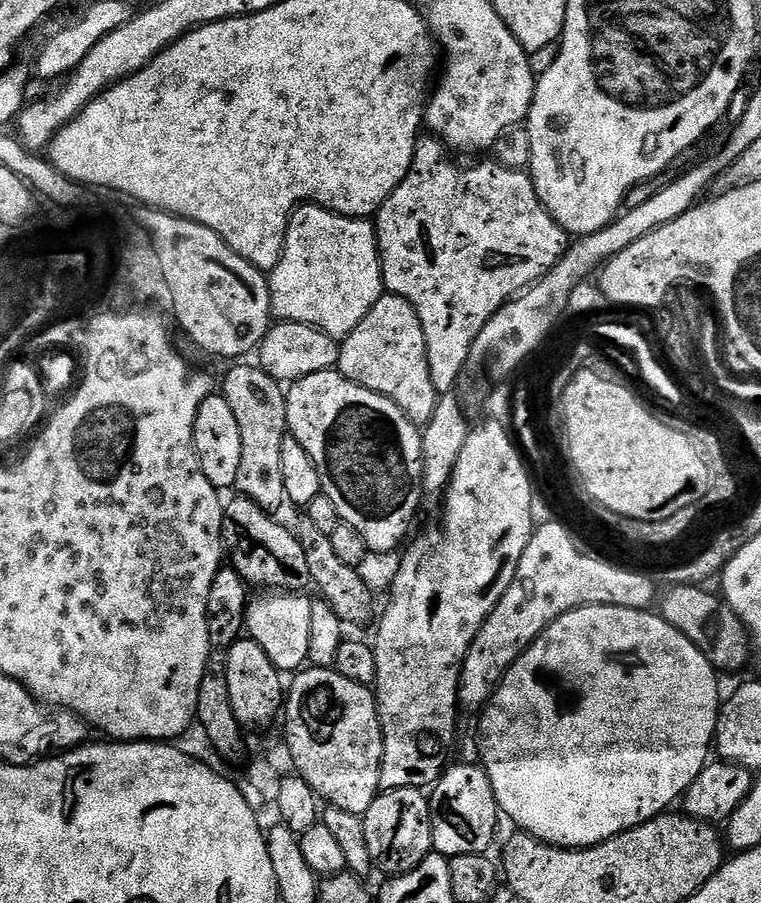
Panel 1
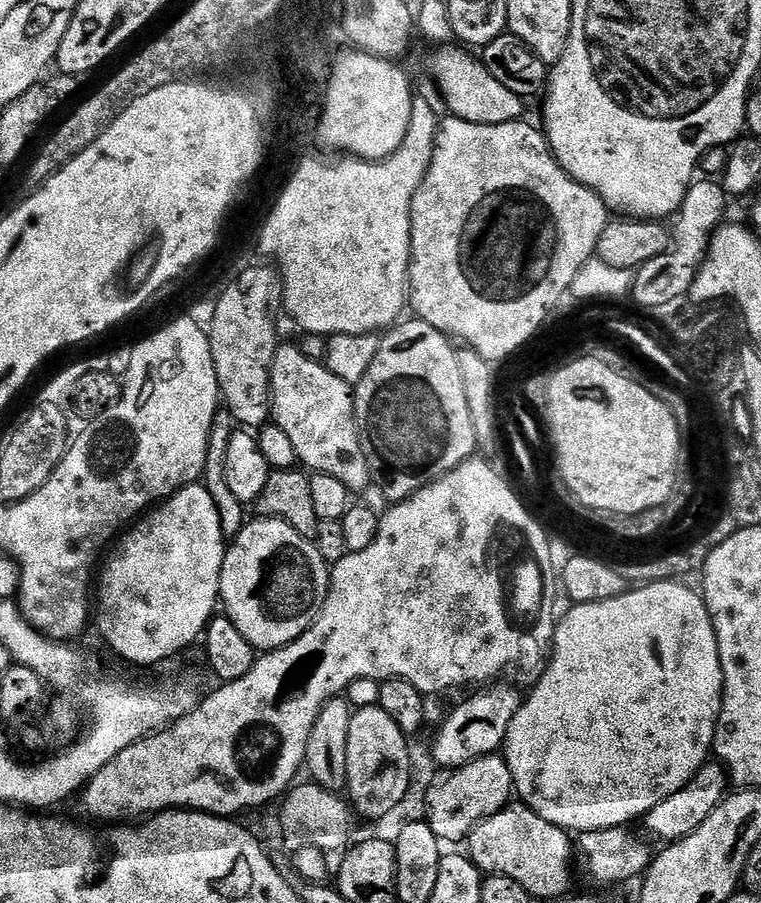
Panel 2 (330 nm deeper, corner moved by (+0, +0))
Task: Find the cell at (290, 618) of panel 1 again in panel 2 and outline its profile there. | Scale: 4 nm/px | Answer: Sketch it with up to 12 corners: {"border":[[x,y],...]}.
{"border":[[286,522],[227,545],[223,611],[257,650],[312,626],[330,566]]}

